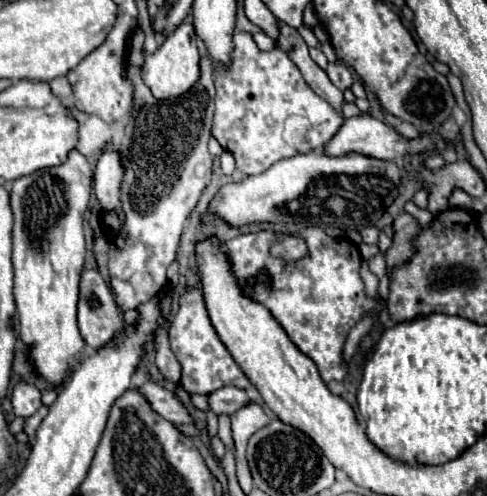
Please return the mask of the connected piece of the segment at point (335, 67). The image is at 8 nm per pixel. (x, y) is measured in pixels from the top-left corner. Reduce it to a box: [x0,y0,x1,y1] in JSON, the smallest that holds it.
[327,63,353,91]

